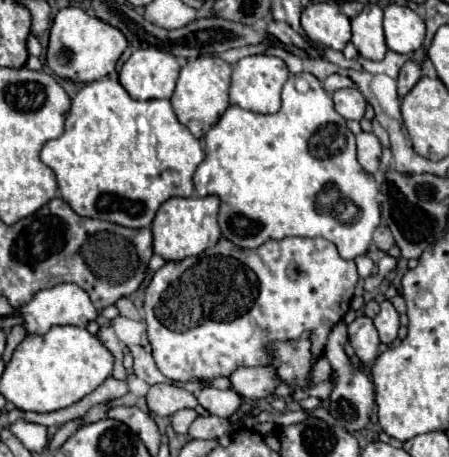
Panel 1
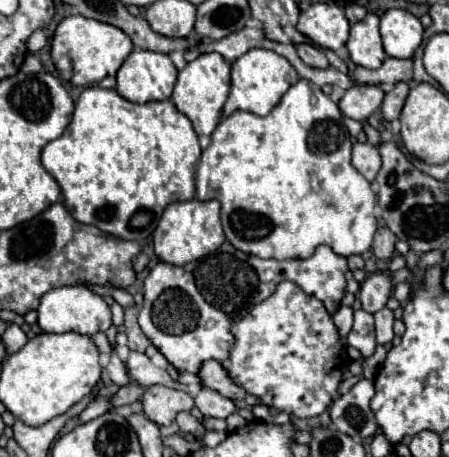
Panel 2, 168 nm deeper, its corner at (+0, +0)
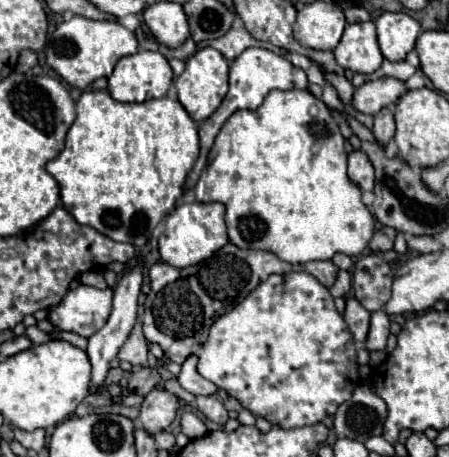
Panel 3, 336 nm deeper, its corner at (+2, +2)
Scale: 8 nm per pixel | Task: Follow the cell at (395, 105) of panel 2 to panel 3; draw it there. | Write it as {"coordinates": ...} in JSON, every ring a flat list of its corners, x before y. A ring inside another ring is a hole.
{"coordinates":[[390,106,382,108,374,116,374,128,372,128,372,132,378,138,378,142,382,142,384,146,392,140,392,136,394,136,394,112,392,112]]}

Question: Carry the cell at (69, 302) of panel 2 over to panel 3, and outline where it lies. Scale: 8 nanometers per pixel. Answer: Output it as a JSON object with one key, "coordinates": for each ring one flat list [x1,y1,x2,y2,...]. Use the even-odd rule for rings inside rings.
{"coordinates":[[80,284,70,290,56,306,50,308,48,320,60,328,76,332,84,338,98,332,112,310,112,290,98,290,92,286]]}

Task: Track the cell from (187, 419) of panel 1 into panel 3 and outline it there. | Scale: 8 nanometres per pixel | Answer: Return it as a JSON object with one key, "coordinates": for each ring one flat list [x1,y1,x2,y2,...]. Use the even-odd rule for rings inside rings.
{"coordinates":[[184,412,182,414,182,432,194,440,194,438,202,438,208,430,204,426,204,422,200,420,200,416,196,416,194,412]]}

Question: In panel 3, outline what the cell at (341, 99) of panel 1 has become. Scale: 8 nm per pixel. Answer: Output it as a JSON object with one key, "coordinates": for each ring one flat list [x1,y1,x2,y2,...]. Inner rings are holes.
{"coordinates":[[378,78,364,82,360,88,354,90,352,106,362,114,376,114,384,106,394,104,406,92,404,82,394,78]]}

